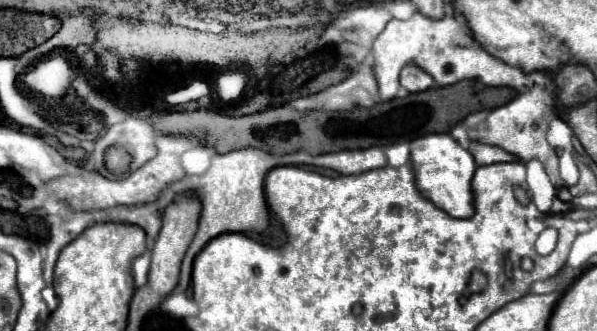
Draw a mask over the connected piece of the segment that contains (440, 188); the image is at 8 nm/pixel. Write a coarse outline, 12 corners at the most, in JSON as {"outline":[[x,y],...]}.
{"outline":[[448,134],[410,142],[416,186],[452,218],[474,216],[476,162]]}

